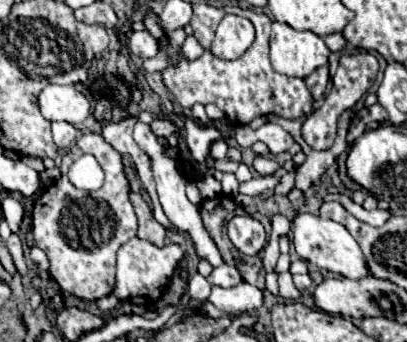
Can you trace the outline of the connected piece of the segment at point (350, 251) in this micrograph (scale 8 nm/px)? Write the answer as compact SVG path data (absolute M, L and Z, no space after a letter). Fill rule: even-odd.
M299 212L293 218L293 244L295 244L297 254L317 268L341 274L341 276L351 278L351 280L361 280L361 278L369 276L369 266L367 266L363 250L359 248L355 238L347 232L347 228L339 222L323 220L319 216Z

